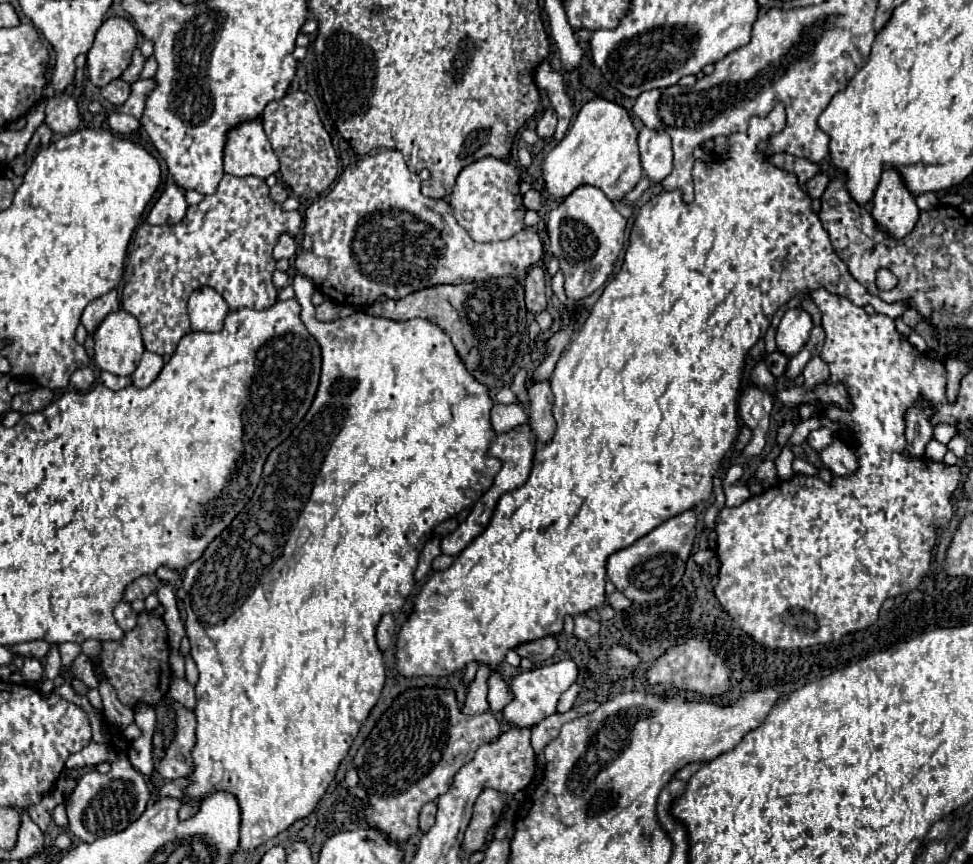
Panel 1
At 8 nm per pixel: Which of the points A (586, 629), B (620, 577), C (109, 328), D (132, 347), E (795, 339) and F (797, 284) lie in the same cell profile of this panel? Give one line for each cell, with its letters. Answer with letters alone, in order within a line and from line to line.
A
B
C D
E
F

